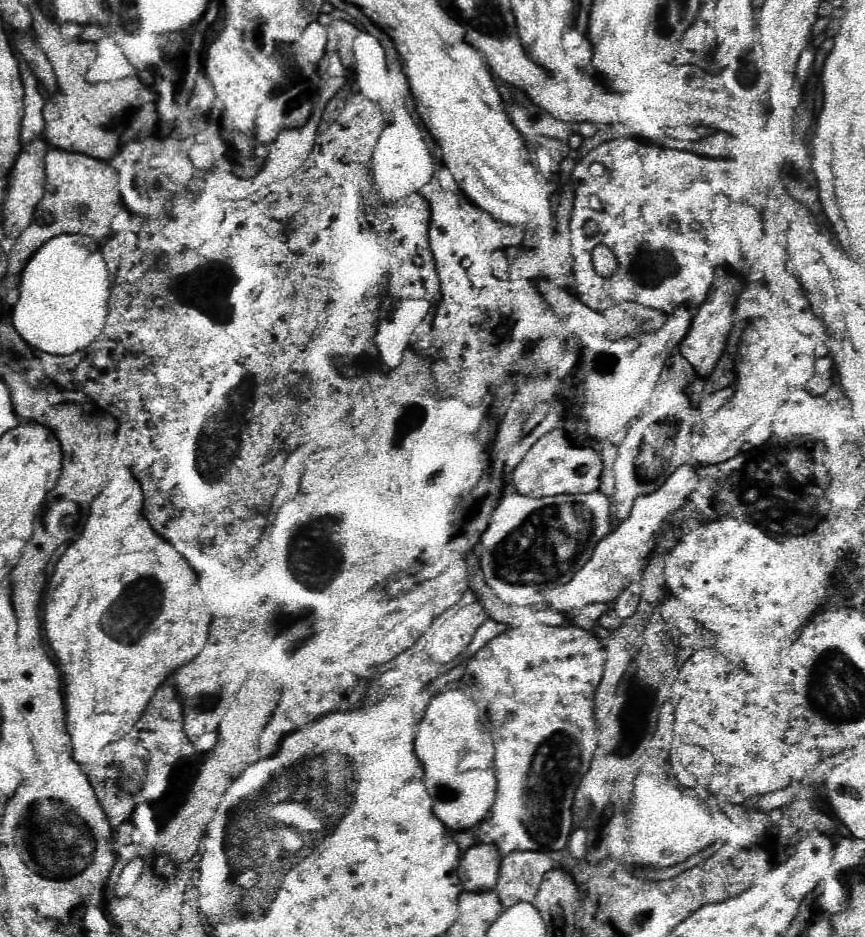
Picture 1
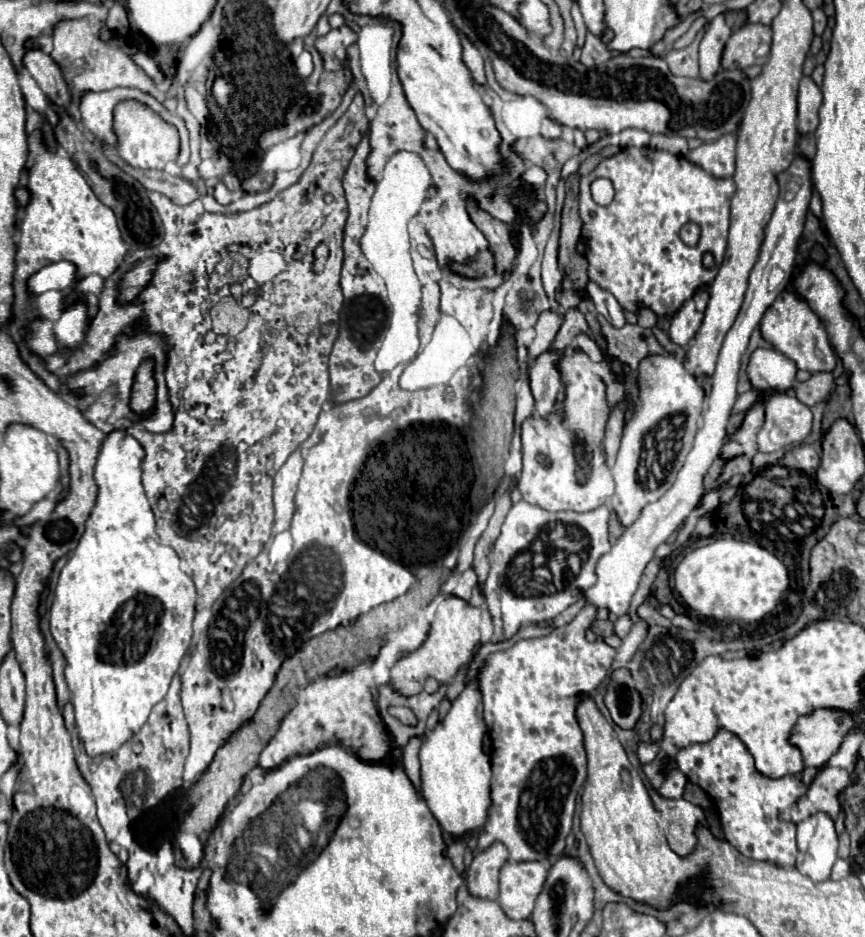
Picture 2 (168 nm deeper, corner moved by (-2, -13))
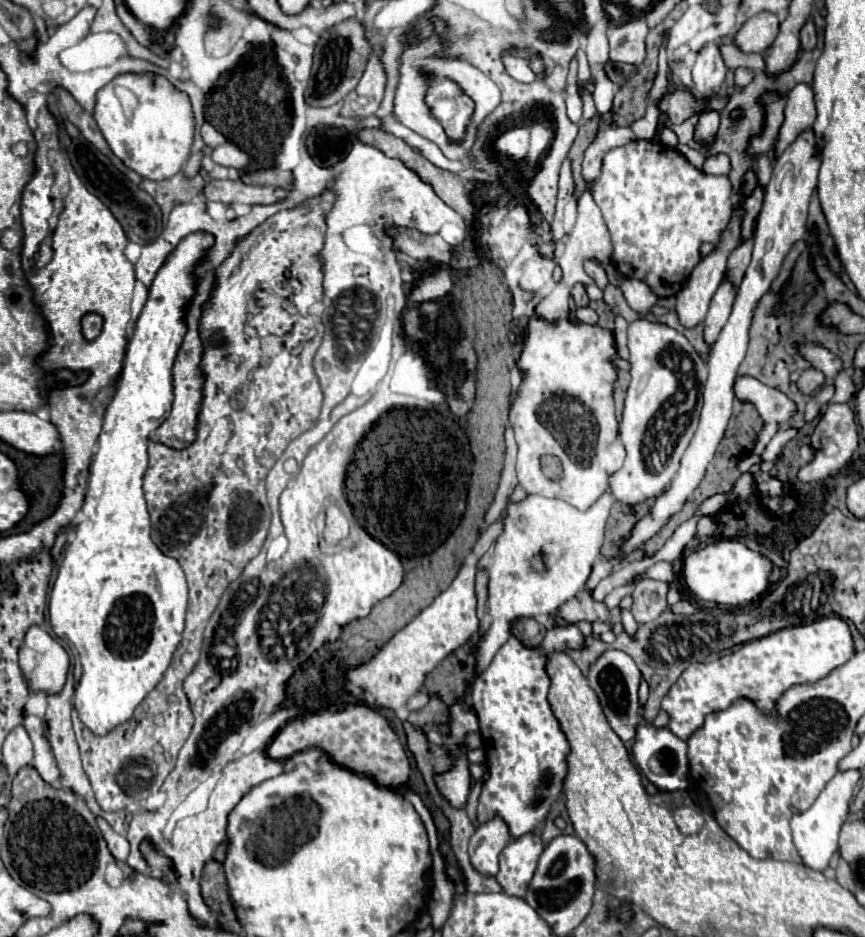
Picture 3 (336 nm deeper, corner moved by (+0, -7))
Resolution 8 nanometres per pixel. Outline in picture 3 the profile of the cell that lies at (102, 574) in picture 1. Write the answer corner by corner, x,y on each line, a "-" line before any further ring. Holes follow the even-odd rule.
194,232
194,234
188,234
186,238
180,240
180,244
168,254
166,262
160,266
160,270
156,272
156,278
154,282
150,284
148,288
148,298
146,298
146,304
134,324
134,332
132,332
132,338
128,342
128,348
126,348
126,356
124,356
124,368
122,368
122,376
120,376
120,384
116,386
116,392
114,392
114,398
110,400
108,408
106,408
106,414
104,414
104,424
102,424
102,432
100,432
100,438
98,438
98,452
96,452
96,458
92,462
92,470
90,470
90,478
88,478
88,492
86,492
86,500
84,500
84,506
82,506
82,512
80,512
80,520
76,522
76,536
74,540
66,546
64,550
64,560
58,568
58,576
56,576
56,582
52,586
50,591
50,597
48,601
48,610
50,624
52,624
52,630
58,638
62,638
68,646
70,646
70,652
74,654
74,678
76,678
76,692
74,692
74,706
80,714
80,720
98,736
104,736
108,734
112,728
120,726
122,722
126,722
134,708
144,700
144,696
156,688
156,684
162,680
166,668
170,666
170,660
172,660
172,654
182,638
182,630
184,630
184,616
186,616
186,600
188,600
188,586
186,586
186,578
184,578
184,572
180,568
180,564
162,554
160,548
152,542
150,538
150,514
148,514
148,508
146,508
146,500
144,500
144,490
142,490
142,478
144,478
144,472
146,472
146,466
148,466
148,436
152,430
156,430
170,414
170,404
174,400
174,392
172,392
172,366
174,366
174,358
178,354
178,348
182,344
182,338
186,334
186,322
184,322
184,316
186,316
186,306
190,304
190,298
194,298
194,290
196,290
196,276
194,276
194,268
202,264
204,256
206,256
206,250
210,250
210,246
214,244
214,238
210,238
210,234
202,234
202,232

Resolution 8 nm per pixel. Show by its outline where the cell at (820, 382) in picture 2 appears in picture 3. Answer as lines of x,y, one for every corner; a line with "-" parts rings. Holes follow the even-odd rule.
808,368
800,374
796,386
802,394
814,394
824,384
824,374
818,368

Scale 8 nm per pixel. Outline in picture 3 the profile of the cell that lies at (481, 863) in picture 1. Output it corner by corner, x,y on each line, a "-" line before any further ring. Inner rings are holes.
498,816
480,824
470,838
470,860
474,868
486,876
498,874
498,856
510,842
510,830

